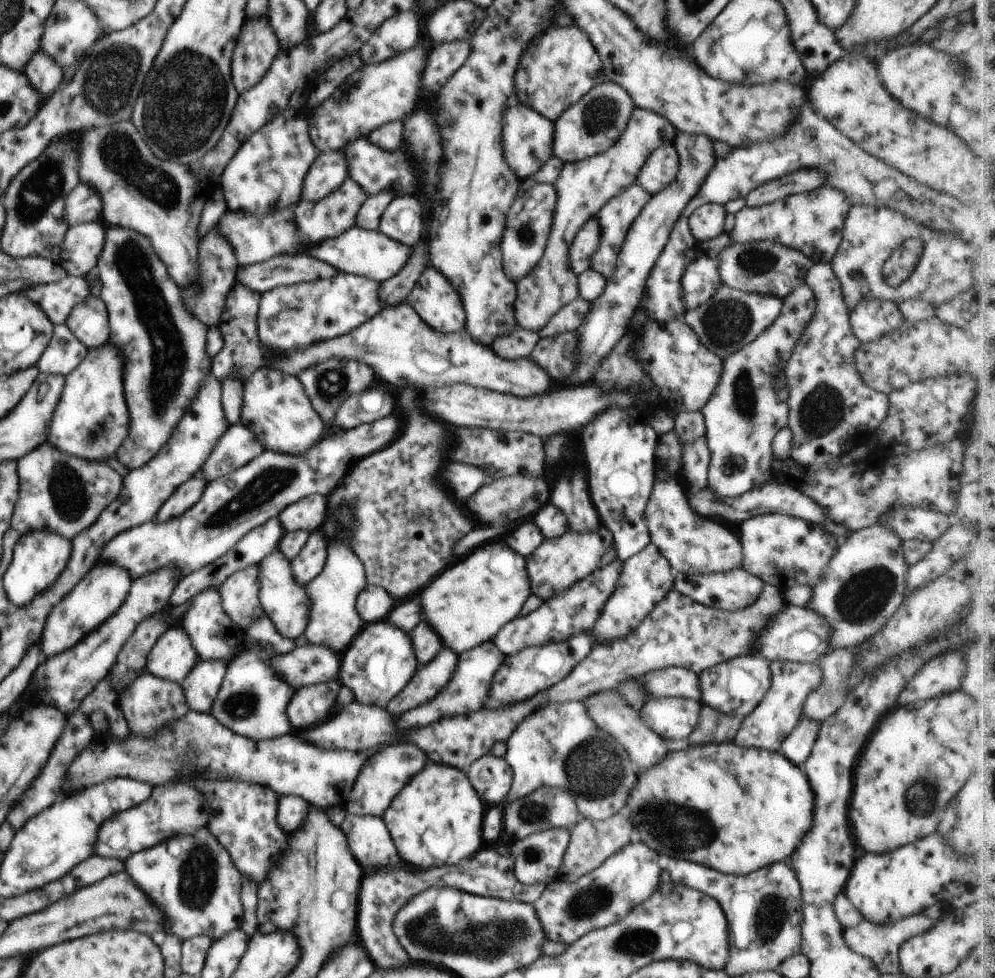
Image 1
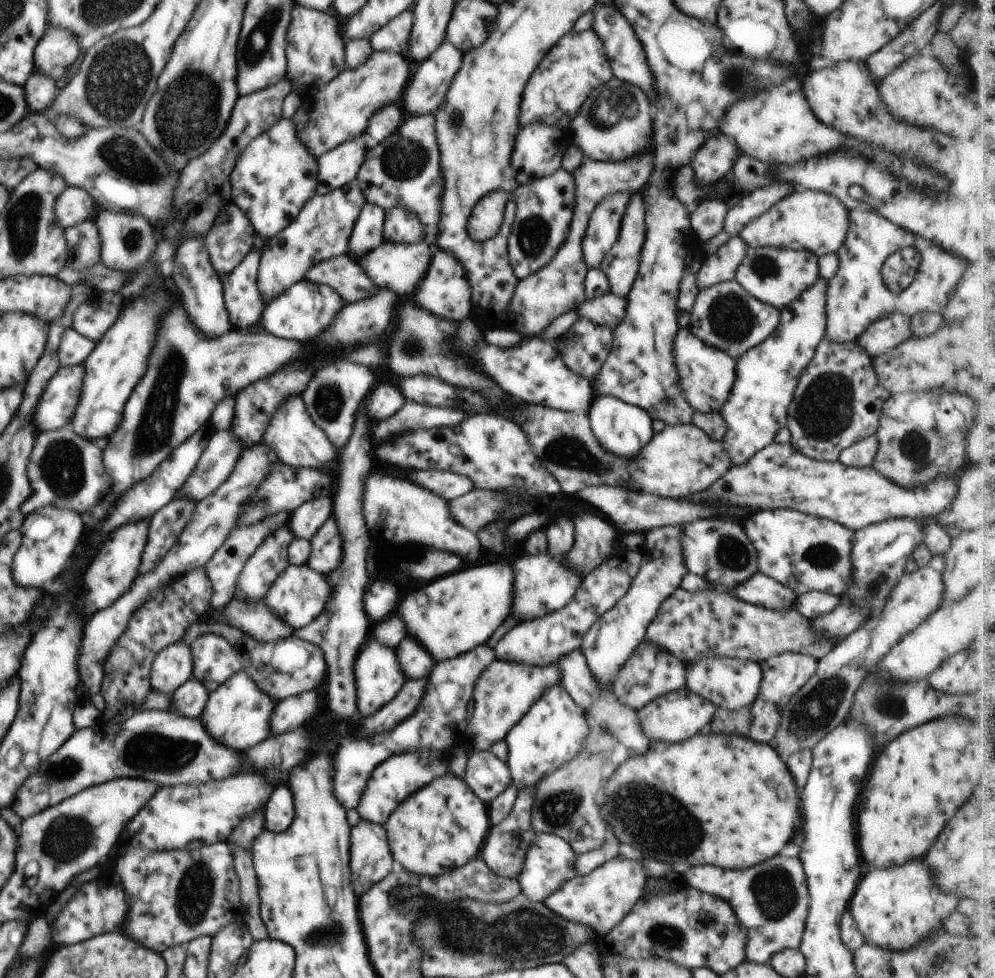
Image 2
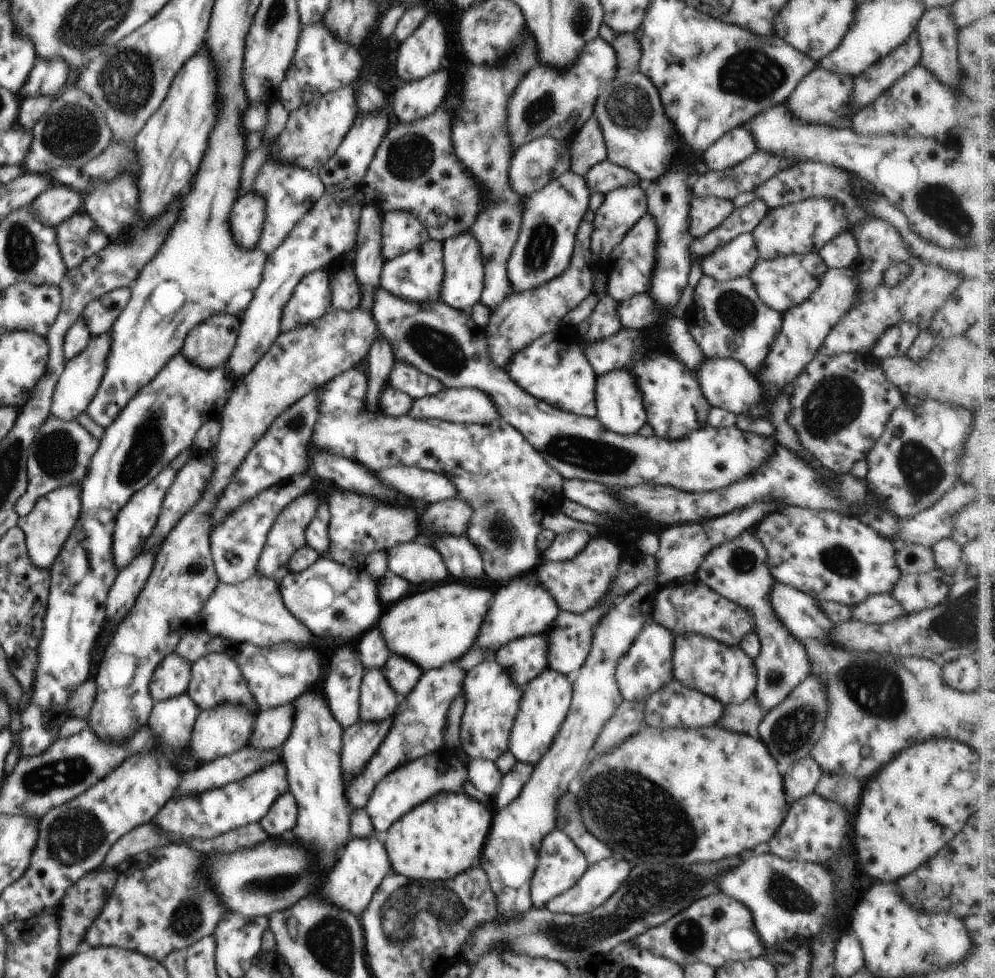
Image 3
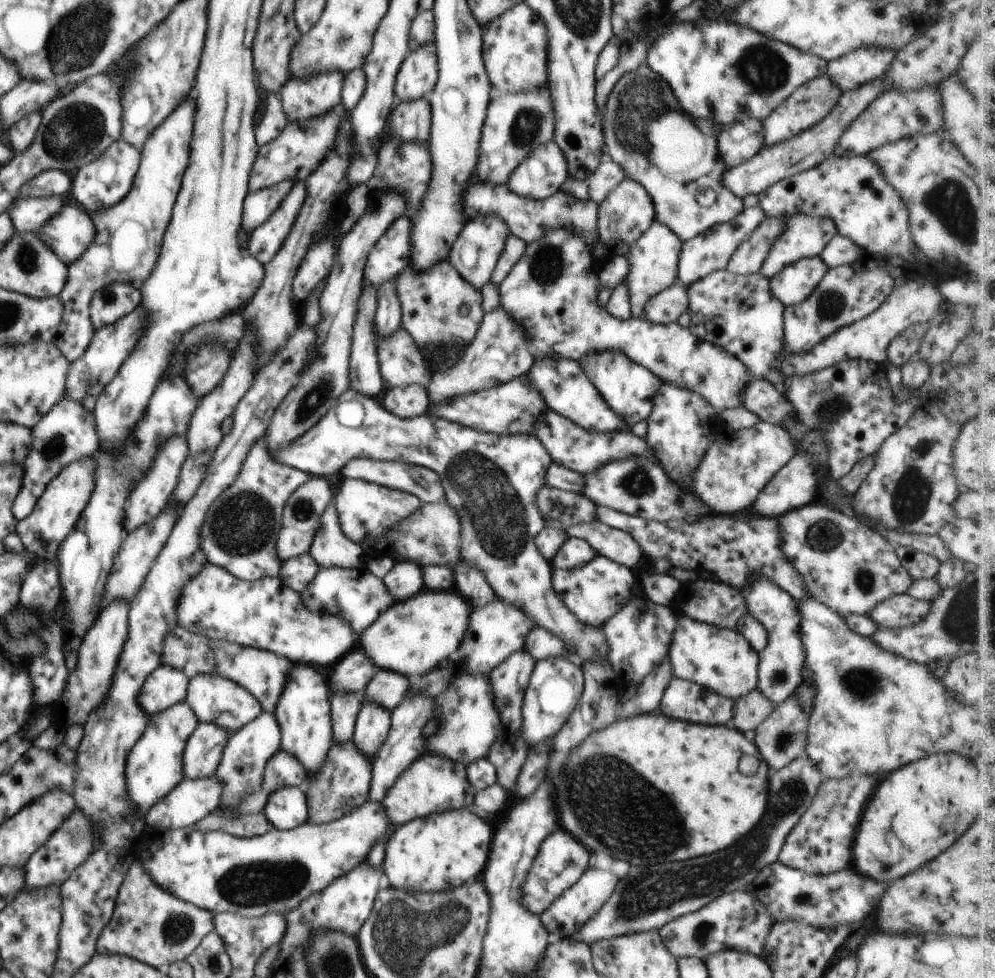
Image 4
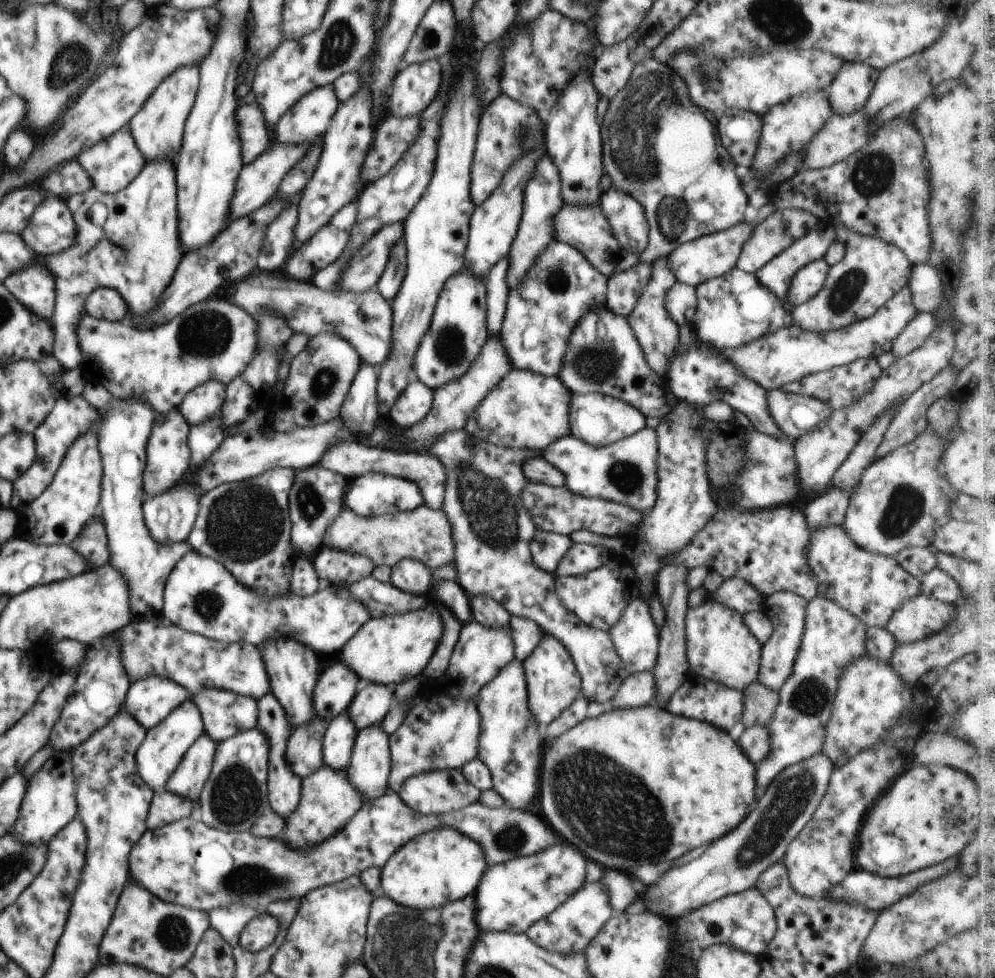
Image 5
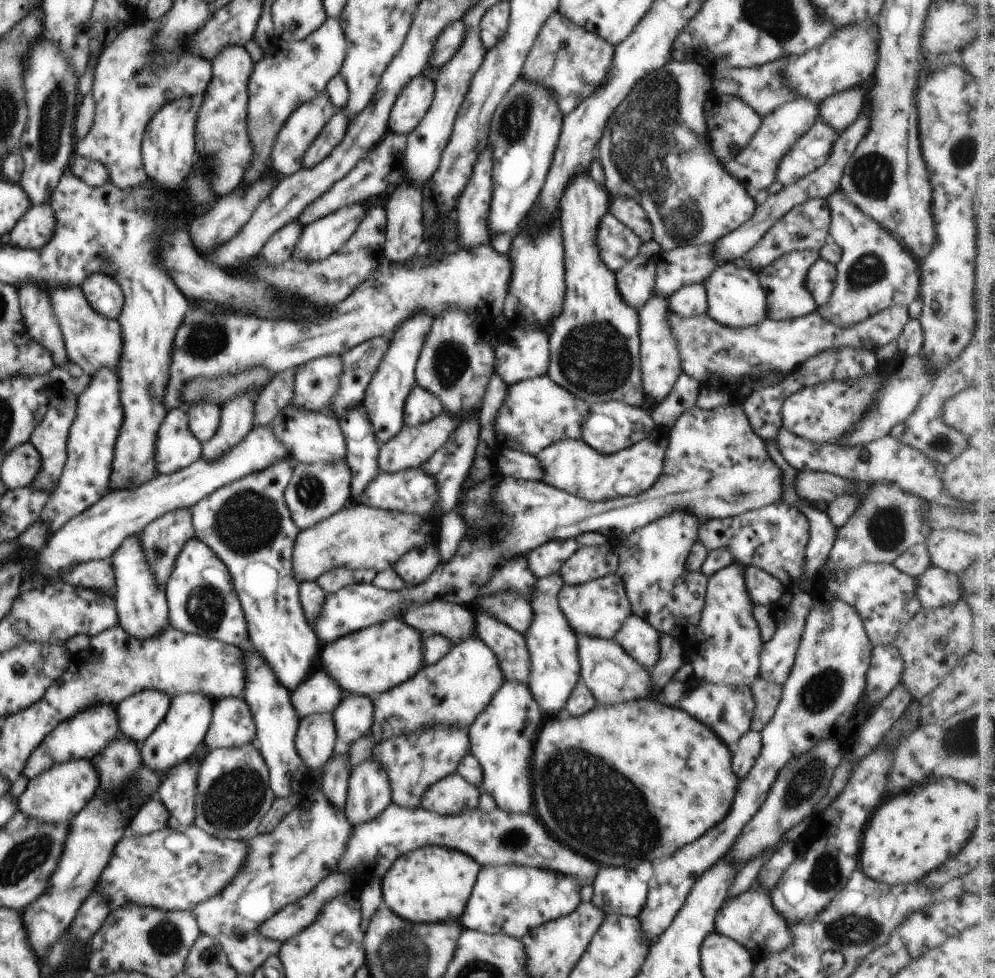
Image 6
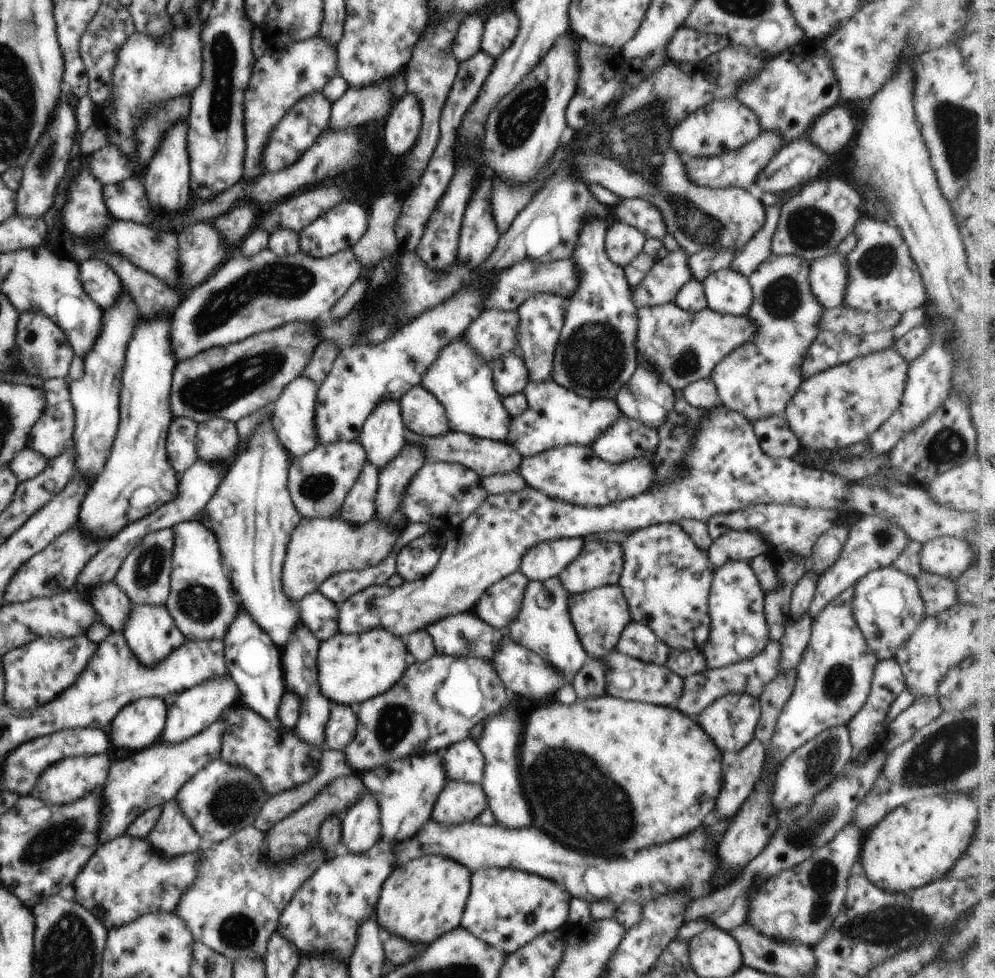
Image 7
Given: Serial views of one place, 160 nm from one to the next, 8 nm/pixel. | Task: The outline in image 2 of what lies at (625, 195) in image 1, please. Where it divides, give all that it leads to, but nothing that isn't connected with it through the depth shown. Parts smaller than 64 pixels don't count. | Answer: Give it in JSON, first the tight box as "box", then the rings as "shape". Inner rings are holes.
{"box":[599,196,646,297],"shape":[[[634,196],[622,218],[618,239],[606,252],[599,267],[604,270],[615,296],[628,297],[636,281],[646,236],[644,212],[642,198]]]}

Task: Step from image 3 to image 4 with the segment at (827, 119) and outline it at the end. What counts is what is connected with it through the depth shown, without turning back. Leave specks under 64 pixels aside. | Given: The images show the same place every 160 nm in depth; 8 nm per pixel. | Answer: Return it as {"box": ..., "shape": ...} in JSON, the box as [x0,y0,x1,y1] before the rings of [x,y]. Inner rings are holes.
{"box":[763,74,842,147],"shape":[[[825,74],[798,87],[788,99],[770,113],[770,116],[763,120],[765,146],[773,147],[775,144],[792,139],[793,136],[800,135],[801,132],[818,124],[836,106],[842,93],[840,87],[834,85],[831,77],[827,77]]]}

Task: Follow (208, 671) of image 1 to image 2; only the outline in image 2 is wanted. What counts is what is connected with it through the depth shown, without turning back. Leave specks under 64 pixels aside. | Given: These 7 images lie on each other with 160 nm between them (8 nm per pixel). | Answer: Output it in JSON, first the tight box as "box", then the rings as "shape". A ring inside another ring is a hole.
{"box":[168,678,208,719],"shape":[[[190,678],[173,693],[168,710],[182,714],[186,719],[199,719],[208,700],[206,686],[196,678]]]}

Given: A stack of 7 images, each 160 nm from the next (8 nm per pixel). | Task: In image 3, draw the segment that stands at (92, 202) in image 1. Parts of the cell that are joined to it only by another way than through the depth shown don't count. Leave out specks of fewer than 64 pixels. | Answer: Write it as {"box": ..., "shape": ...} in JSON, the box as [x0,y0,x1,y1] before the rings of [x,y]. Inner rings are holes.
{"box":[31,185,83,227],"shape":[[[66,185],[52,186],[31,202],[31,214],[42,224],[55,227],[70,216],[83,212],[83,194]]]}

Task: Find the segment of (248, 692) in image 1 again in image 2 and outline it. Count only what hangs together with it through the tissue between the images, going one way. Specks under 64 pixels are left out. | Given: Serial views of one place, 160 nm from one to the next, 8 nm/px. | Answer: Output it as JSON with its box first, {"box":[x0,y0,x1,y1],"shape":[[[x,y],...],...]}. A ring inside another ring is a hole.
{"box":[198,669,276,751],"shape":[[[241,669],[234,676],[230,676],[224,684],[220,684],[214,693],[209,694],[209,700],[198,720],[214,741],[234,751],[246,751],[272,735],[269,723],[275,706],[276,701],[268,694],[261,692],[259,686],[254,684],[254,680],[248,676],[248,672]]]}

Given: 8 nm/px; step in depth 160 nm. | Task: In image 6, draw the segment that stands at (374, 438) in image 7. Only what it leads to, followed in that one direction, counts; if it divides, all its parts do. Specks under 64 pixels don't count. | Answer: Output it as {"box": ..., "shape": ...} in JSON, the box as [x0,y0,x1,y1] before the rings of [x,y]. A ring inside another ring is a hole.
{"box":[364,314,432,444],"shape":[[[416,314],[414,318],[410,318],[404,326],[400,326],[394,334],[394,340],[382,360],[382,364],[378,366],[378,372],[374,376],[374,380],[370,382],[370,388],[366,392],[364,398],[364,408],[371,422],[371,431],[374,433],[375,439],[379,444],[388,442],[393,439],[404,426],[402,422],[402,408],[404,408],[404,400],[408,396],[408,392],[414,386],[414,366],[418,360],[418,354],[422,350],[424,338],[430,330],[432,318],[426,314]]]}

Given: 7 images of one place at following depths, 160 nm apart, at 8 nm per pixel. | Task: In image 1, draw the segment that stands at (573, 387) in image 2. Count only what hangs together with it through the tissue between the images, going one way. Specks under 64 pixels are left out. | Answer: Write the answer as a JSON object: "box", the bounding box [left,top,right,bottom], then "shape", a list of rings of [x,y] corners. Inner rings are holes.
{"box":[95,226,552,470],"shape":[[[110,226],[95,271],[99,274],[102,288],[99,296],[109,312],[110,338],[125,356],[124,394],[129,410],[129,431],[116,449],[115,458],[129,470],[144,466],[161,450],[173,435],[179,420],[189,410],[204,376],[210,372],[210,356],[206,352],[208,326],[192,316],[180,296],[178,286],[170,280],[166,266],[160,262],[150,240],[130,228]],[[400,303],[392,308],[382,310],[372,320],[364,322],[356,330],[348,332],[346,336],[310,344],[306,348],[296,348],[288,356],[278,356],[270,364],[274,370],[284,370],[284,374],[298,376],[302,370],[326,362],[330,358],[336,360],[356,360],[364,362],[388,384],[396,388],[414,386],[414,388],[428,388],[432,384],[470,384],[482,386],[514,396],[536,396],[546,394],[552,388],[552,378],[532,362],[532,358],[518,358],[518,360],[502,360],[498,354],[492,352],[492,347],[480,344],[471,338],[464,328],[460,332],[442,334],[432,330],[408,304]]]}

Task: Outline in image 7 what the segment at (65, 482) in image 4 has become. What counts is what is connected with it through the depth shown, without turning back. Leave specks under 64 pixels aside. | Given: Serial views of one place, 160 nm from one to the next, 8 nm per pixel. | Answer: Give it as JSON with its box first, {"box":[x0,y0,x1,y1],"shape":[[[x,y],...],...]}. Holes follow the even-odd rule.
{"box":[69,292,138,478],"shape":[[[126,292],[106,310],[102,310],[100,334],[94,341],[94,348],[84,356],[84,376],[69,384],[71,402],[76,412],[76,428],[72,444],[76,448],[76,468],[80,474],[94,478],[100,474],[118,430],[118,402],[120,402],[120,386],[122,386],[122,368],[124,354],[130,338],[134,336],[134,328],[138,324],[138,312],[132,310],[132,300]]]}

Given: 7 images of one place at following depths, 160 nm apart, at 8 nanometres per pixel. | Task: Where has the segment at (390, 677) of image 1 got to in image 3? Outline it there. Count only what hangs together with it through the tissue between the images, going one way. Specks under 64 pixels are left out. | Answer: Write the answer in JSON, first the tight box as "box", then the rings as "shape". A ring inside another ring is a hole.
{"box":[359,669,398,722],"shape":[[[380,669],[366,671],[361,680],[359,692],[359,718],[364,722],[380,722],[394,714],[398,706],[398,696],[390,690],[390,685]]]}

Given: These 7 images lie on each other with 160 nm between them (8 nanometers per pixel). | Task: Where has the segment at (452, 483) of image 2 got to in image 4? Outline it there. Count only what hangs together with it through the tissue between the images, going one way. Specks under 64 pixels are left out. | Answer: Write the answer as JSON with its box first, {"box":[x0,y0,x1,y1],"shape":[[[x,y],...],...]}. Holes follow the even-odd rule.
{"box":[339,457,446,505],"shape":[[[360,457],[353,458],[343,464],[339,472],[345,479],[364,479],[368,482],[388,486],[388,488],[409,492],[417,496],[422,505],[424,503],[439,503],[446,494],[438,473],[425,466],[409,465],[398,461],[377,461],[368,457]]]}

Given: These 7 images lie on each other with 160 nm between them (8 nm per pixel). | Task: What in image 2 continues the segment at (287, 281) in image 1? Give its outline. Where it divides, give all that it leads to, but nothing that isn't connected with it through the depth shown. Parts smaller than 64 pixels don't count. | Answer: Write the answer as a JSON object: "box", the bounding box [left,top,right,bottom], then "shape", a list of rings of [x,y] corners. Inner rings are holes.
{"box":[305,254,379,304],"shape":[[[348,254],[316,264],[305,279],[330,286],[348,304],[370,299],[379,292],[379,287]]]}

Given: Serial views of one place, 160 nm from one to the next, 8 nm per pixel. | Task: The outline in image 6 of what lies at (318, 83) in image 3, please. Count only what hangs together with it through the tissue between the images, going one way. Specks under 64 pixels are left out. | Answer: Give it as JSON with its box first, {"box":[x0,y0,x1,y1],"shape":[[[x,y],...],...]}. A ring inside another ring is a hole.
{"box":[272,92,337,176],"shape":[[[322,92],[312,100],[301,104],[282,125],[278,131],[274,148],[272,148],[272,168],[280,176],[290,176],[303,168],[303,156],[314,142],[314,139],[322,132],[325,124],[335,115],[337,109],[331,103],[329,96]]]}

